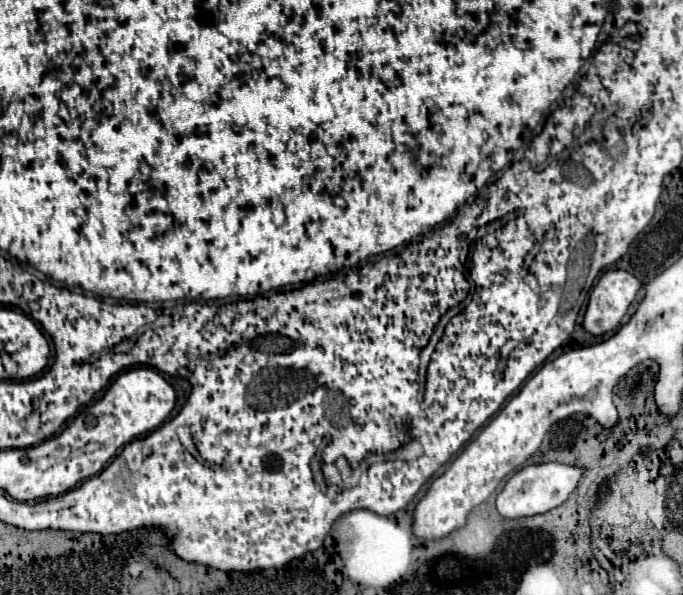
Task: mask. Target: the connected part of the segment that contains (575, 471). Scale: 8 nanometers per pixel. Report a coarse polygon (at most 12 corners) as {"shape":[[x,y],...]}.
{"shape":[[542,463],[498,493],[508,519],[546,513],[576,489],[582,469]]}

